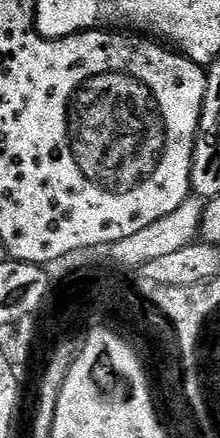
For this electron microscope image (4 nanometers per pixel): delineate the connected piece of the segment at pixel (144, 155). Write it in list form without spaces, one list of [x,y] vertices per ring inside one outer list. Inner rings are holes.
[[[103,70],[97,72],[97,82],[109,82],[109,92],[95,90],[95,86],[87,86],[85,90],[79,90],[77,94],[71,96],[67,104],[67,112],[71,116],[73,124],[73,154],[77,160],[77,166],[83,174],[95,176],[103,174],[109,170],[109,166],[117,164],[119,158],[125,158],[133,152],[131,158],[131,172],[139,172],[139,186],[147,176],[153,174],[155,170],[155,150],[157,150],[157,132],[159,132],[159,118],[161,118],[161,108],[157,104],[157,94],[155,90],[137,74],[127,72],[127,70]],[[125,94],[139,94],[139,114],[129,114],[129,104]],[[113,98],[115,98],[115,114],[129,114],[129,138],[121,138],[117,134],[117,118],[113,116]],[[137,132],[137,134],[135,134]],[[137,138],[137,140],[135,140]]]

